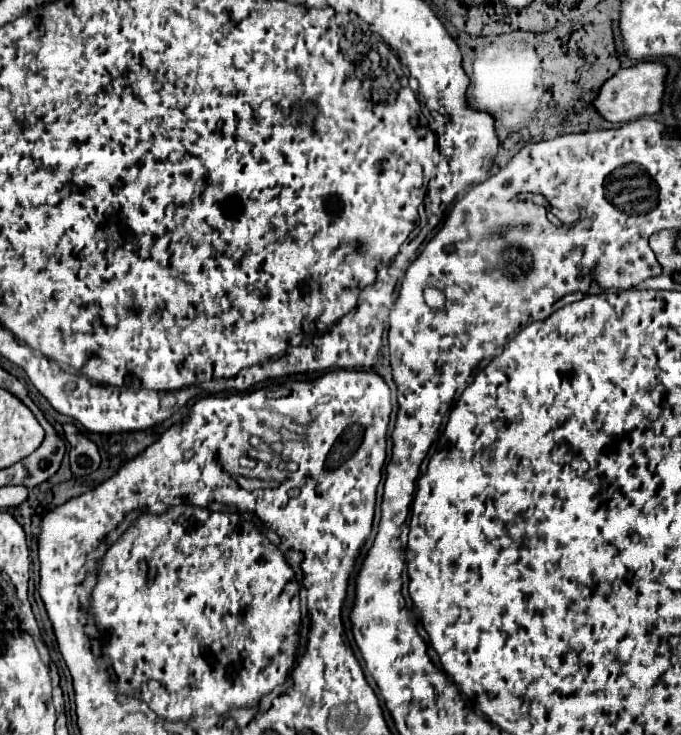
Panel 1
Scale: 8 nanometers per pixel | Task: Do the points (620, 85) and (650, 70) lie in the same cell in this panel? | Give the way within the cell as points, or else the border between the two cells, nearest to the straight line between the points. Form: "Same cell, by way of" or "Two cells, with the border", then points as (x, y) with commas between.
Same cell, by way of (636, 79)

